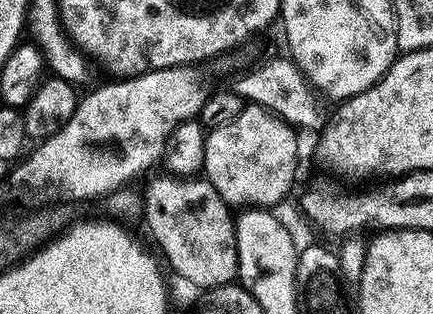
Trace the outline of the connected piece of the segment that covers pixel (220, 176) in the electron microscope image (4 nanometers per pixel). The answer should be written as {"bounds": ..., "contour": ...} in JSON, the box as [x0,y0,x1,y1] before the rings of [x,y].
{"bounds":[202,104,299,207],"contour":[[[244,104],[231,122],[207,133],[202,172],[223,201],[239,199],[241,207],[257,207],[257,199],[282,202],[295,177],[299,137],[292,126],[260,105]]]}

